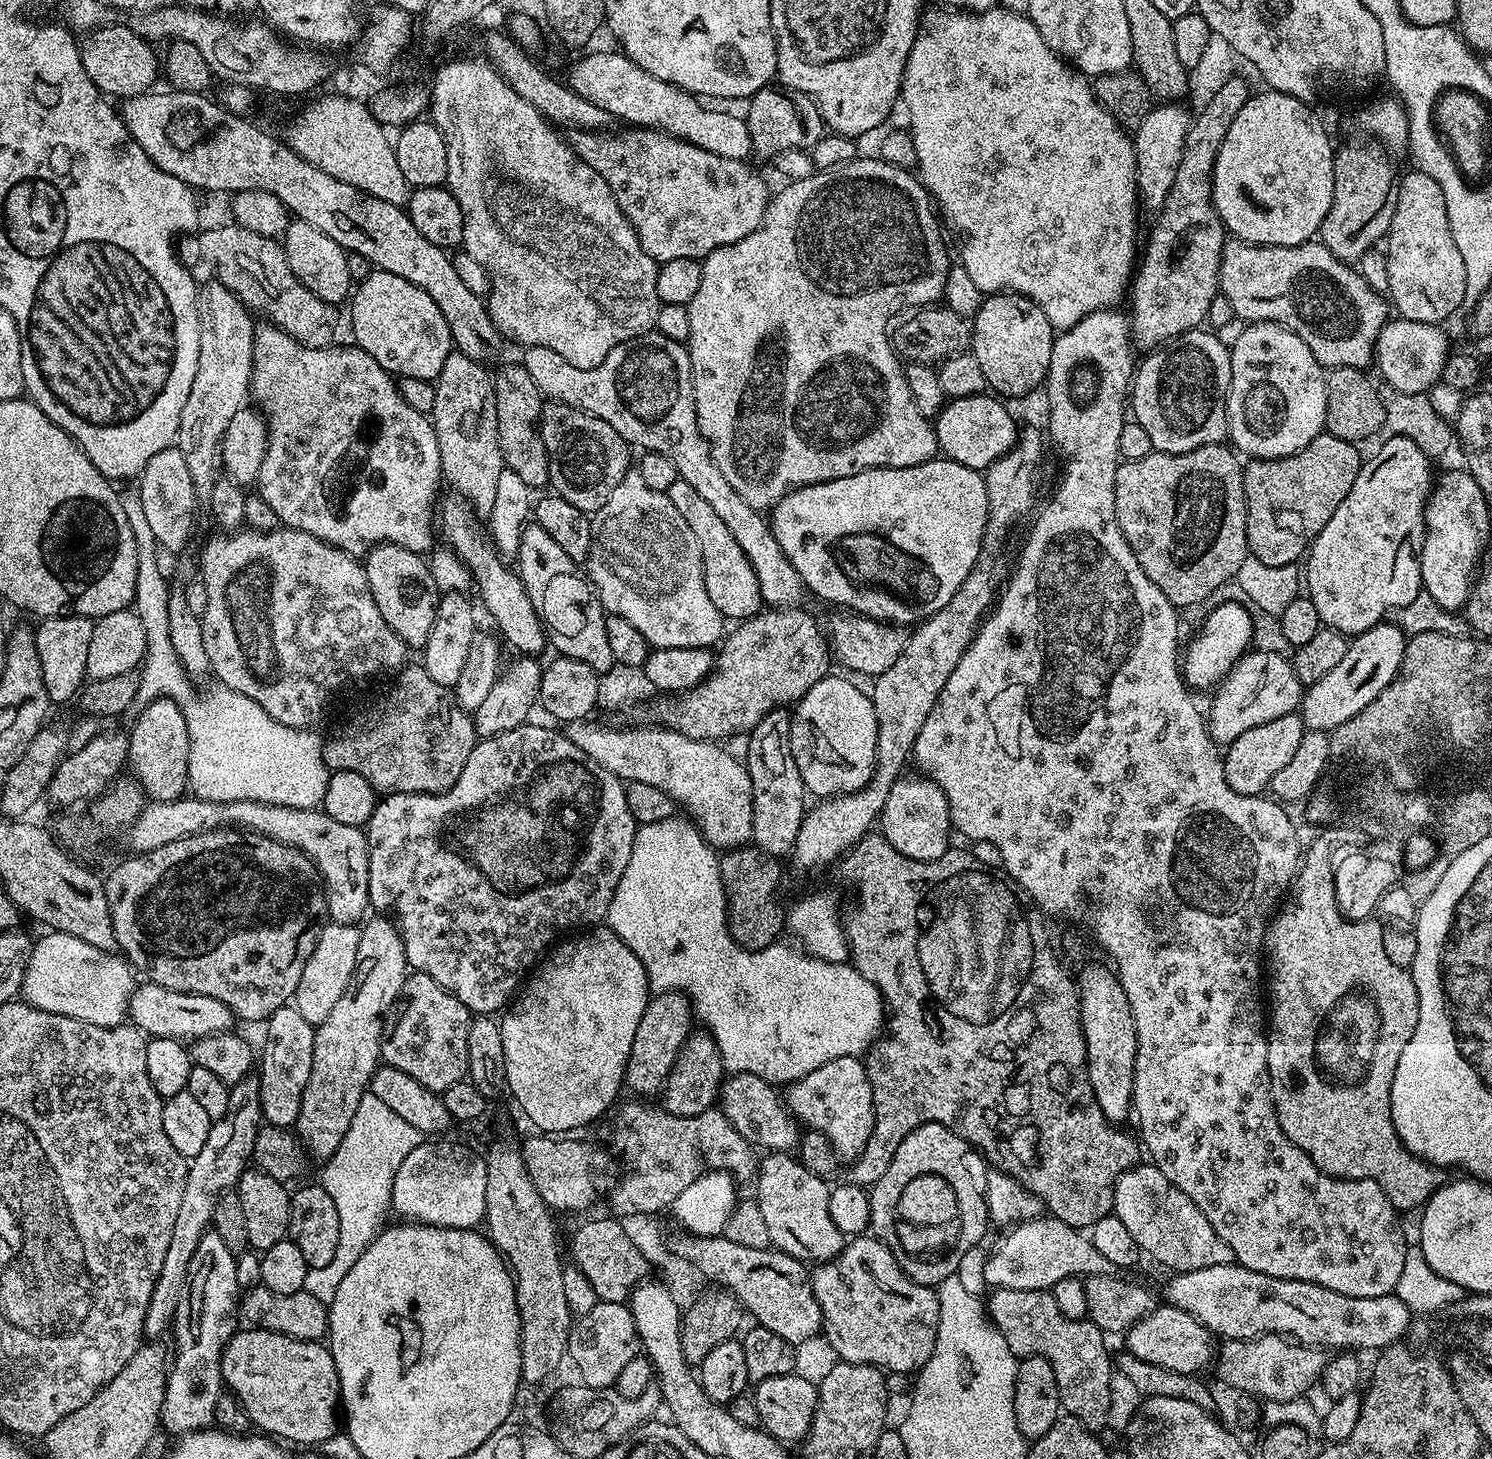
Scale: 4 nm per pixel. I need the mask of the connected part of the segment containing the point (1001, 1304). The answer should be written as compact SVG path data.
M1005 1288L995 1289L991 1293L992 1297L987 1297L986 1311L992 1325L1000 1331L1006 1346L1017 1358L1025 1356L1036 1356L1036 1340L1103 1340L1106 1338L1105 1333L1101 1332L1099 1326L1090 1319L1075 1320L1066 1318L1062 1310L1058 1310L1058 1302L1052 1297L1051 1291L1048 1290L1006 1290Z

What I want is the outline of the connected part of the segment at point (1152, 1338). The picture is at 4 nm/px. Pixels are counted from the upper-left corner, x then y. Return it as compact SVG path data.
M1161 1303L1153 1307L1147 1316L1141 1318L1126 1333L1128 1339L1127 1355L1142 1358L1142 1362L1154 1362L1154 1366L1166 1366L1166 1370L1178 1370L1178 1374L1191 1376L1203 1373L1203 1368L1214 1360L1214 1337L1212 1331L1198 1318L1178 1310L1173 1304Z

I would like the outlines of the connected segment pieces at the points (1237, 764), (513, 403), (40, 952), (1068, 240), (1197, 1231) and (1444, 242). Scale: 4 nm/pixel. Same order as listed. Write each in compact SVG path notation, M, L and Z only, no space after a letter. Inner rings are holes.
M1299 711L1282 714L1282 718L1274 718L1274 722L1262 722L1262 726L1254 726L1254 730L1246 730L1233 744L1227 745L1223 753L1226 782L1230 782L1230 790L1238 790L1243 796L1259 796L1269 791L1274 774L1290 762L1305 734L1304 719Z
M522 366L504 368L494 376L498 438L501 442L501 452L504 455L504 467L514 470L522 482L526 482L529 490L537 490L549 483L548 455L546 446L540 437L540 410L542 397L534 378L526 374Z
M54 931L44 935L48 936L37 939L32 946L22 989L23 1003L103 1028L116 1028L125 1023L128 999L134 987L133 969L119 955L98 950L98 946L82 942L82 938Z
M997 6L997 7L995 7L995 8L991 8L991 9L990 9L990 10L986 10L986 11L985 11L985 12L982 12L982 13L979 13L979 12L969 12L969 11L967 11L967 10L943 10L943 11L944 11L944 12L928 12L928 11L925 11L925 12L924 12L924 13L923 13L923 16L922 16L922 19L921 19L921 21L920 21L920 23L919 23L919 25L918 25L918 31L917 31L917 33L916 33L916 40L915 40L915 41L914 41L914 42L913 42L913 43L912 43L912 49L911 49L911 50L910 50L910 54L909 54L909 55L908 55L908 61L907 61L907 62L906 62L906 66L905 66L905 67L904 67L904 80L903 80L903 81L902 81L902 82L901 82L901 83L900 83L900 94L901 94L901 97L902 97L902 108L903 108L903 104L904 104L904 108L905 108L905 110L906 110L906 111L908 111L908 124L909 124L909 125L908 125L908 124L907 124L907 127L908 127L908 128L909 128L909 129L910 129L910 131L911 131L911 133L912 133L912 141L913 141L913 142L914 142L914 150L915 150L915 151L916 151L916 162L917 162L917 165L918 165L918 179L919 179L919 181L920 181L920 183L921 183L921 184L923 184L923 185L924 185L924 187L925 187L925 188L927 188L927 189L928 189L928 195L929 195L929 196L931 196L931 197L932 197L932 199L933 199L933 201L934 201L934 204L935 204L935 207L936 207L936 208L937 208L937 209L939 209L939 211L940 211L940 212L941 212L941 213L942 213L942 216L943 216L943 219L944 219L944 220L945 220L945 221L946 221L946 224L947 224L947 220L946 220L946 219L948 219L948 224L949 224L949 226L950 226L950 227L952 227L952 228L957 228L957 230L958 230L958 231L960 231L960 232L961 232L961 234L962 234L962 235L964 235L964 249L962 249L962 250L961 250L961 252L960 252L960 256L961 256L961 258L962 258L962 259L964 259L964 260L961 260L961 261L962 261L962 266L963 266L963 268L964 268L964 269L965 269L965 270L966 270L966 274L970 274L970 278L971 278L971 280L972 280L972 281L974 281L974 283L975 283L975 284L976 284L976 285L977 285L977 286L978 286L978 290L979 290L979 291L980 291L980 292L983 292L983 293L985 293L985 294L999 294L999 293L1001 293L1001 292L1016 292L1016 293L1017 293L1017 294L1019 294L1019 295L1020 295L1020 296L1029 296L1029 297L1030 297L1030 299L1032 299L1032 301L1034 301L1034 302L1035 302L1035 303L1036 303L1036 305L1037 305L1037 306L1038 306L1038 307L1039 307L1039 308L1040 308L1040 309L1041 309L1041 310L1042 310L1042 314L1046 314L1046 318L1047 318L1047 319L1048 319L1048 320L1049 320L1049 321L1050 321L1050 322L1051 322L1051 323L1052 323L1052 326L1053 326L1053 329L1056 329L1056 330L1063 330L1063 329L1065 329L1065 328L1073 328L1073 327L1074 327L1074 326L1075 326L1075 324L1077 324L1077 323L1078 323L1078 322L1082 322L1082 318L1083 318L1083 317L1084 317L1084 316L1085 316L1085 315L1086 315L1086 314L1090 314L1090 313L1091 313L1091 312L1103 312L1103 311L1105 311L1105 310L1108 310L1108 309L1111 309L1111 308L1112 308L1112 307L1113 307L1113 306L1116 306L1116 305L1119 305L1119 304L1116 304L1116 303L1118 303L1118 302L1119 302L1119 300L1120 300L1120 295L1122 295L1122 294L1123 294L1123 292L1124 292L1124 295L1125 295L1125 292L1126 292L1126 289L1127 289L1127 288L1128 288L1128 287L1129 287L1129 284L1130 284L1130 281L1131 281L1131 280L1132 280L1132 279L1133 279L1133 276L1134 276L1134 265L1135 265L1135 264L1136 264L1136 263L1137 263L1137 260L1138 260L1138 246L1137 246L1137 250L1136 250L1136 204L1137 204L1137 208L1138 208L1138 189L1137 189L1137 186L1136 186L1136 146L1135 146L1135 143L1134 143L1134 140L1133 140L1133 137L1132 137L1132 136L1131 136L1131 135L1130 135L1130 132L1129 132L1129 129L1127 129L1127 128L1125 128L1125 127L1124 127L1124 125L1122 125L1122 124L1120 124L1120 123L1118 123L1118 121L1116 121L1116 120L1115 120L1115 118L1114 118L1114 117L1113 117L1113 116L1112 116L1112 115L1110 115L1110 113L1109 113L1109 112L1107 112L1107 110L1105 110L1105 109L1104 109L1104 108L1103 108L1103 106L1102 106L1102 105L1101 105L1101 104L1099 104L1099 103L1098 103L1098 101L1097 101L1097 100L1096 100L1096 93L1095 93L1095 92L1093 92L1093 90L1092 90L1092 86L1091 86L1091 83L1090 83L1090 80L1089 80L1089 77L1087 77L1087 76L1085 76L1085 75L1084 75L1084 73L1082 73L1082 72L1078 72L1078 71L1076 71L1076 69L1075 69L1075 67L1073 67L1073 65L1071 65L1071 64L1069 64L1069 63L1068 63L1068 61L1067 61L1067 60L1065 60L1065 59L1064 59L1064 57L1062 57L1062 56L1060 56L1060 55L1059 55L1059 54L1057 54L1057 52L1055 52L1055 51L1054 51L1054 50L1050 50L1050 46L1046 46L1046 42L1045 42L1045 41L1044 41L1044 39L1043 39L1043 38L1042 38L1042 34L1038 34L1038 26L1034 26L1034 22L1033 22L1033 21L1032 21L1032 20L1029 20L1029 19L1028 19L1028 17L1027 17L1027 15L1024 15L1024 14L1021 14L1021 13L1018 13L1018 12L1012 12L1012 11L1010 11L1010 9L1009 9L1009 8L1006 8L1006 7L1003 7L1003 6Z
M1141 1162L1116 1179L1112 1206L1114 1214L1118 1218L1122 1218L1126 1230L1130 1230L1141 1253L1148 1255L1149 1252L1158 1263L1172 1268L1173 1273L1202 1270L1206 1266L1233 1263L1234 1257L1230 1246L1226 1246L1226 1242L1222 1242L1222 1238L1218 1238L1214 1226L1210 1226L1210 1222L1204 1217L1202 1210L1198 1210L1198 1206L1194 1206L1194 1202L1190 1202L1190 1198L1186 1198L1186 1194L1182 1194L1182 1190L1178 1190L1178 1186L1174 1186L1170 1182L1170 1178L1166 1178L1166 1174L1162 1174L1162 1170L1158 1170L1156 1165L1151 1162Z
M1411 171L1399 177L1394 218L1386 237L1387 295L1403 319L1443 325L1464 304L1466 262L1462 262L1462 254L1454 246L1442 186L1430 174Z

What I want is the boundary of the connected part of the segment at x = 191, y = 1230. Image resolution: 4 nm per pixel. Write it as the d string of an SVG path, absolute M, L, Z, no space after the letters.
M249 1074L240 1080L239 1083L231 1085L228 1093L230 1094L230 1103L226 1106L226 1114L222 1114L220 1120L213 1123L210 1130L210 1138L206 1138L206 1142L202 1146L202 1150L197 1156L191 1157L188 1165L188 1177L186 1178L186 1190L182 1190L182 1206L178 1210L178 1219L174 1221L174 1234L170 1234L170 1246L166 1249L166 1258L162 1261L162 1270L158 1274L158 1282L154 1282L154 1294L150 1294L150 1306L146 1310L146 1322L144 1323L144 1334L149 1341L156 1342L161 1339L160 1335L167 1333L172 1324L172 1319L176 1317L176 1311L178 1310L178 1302L180 1301L180 1295L184 1292L184 1287L188 1281L188 1267L190 1266L190 1258L194 1258L194 1250L198 1248L198 1242L204 1237L204 1233L212 1228L212 1215L214 1214L214 1206L218 1206L218 1198L224 1192L231 1192L235 1189L236 1185L240 1183L240 1175L249 1171L250 1161L252 1158L252 1151L254 1150L254 1138L259 1134L262 1127L262 1117L260 1114L260 1078L259 1075Z

